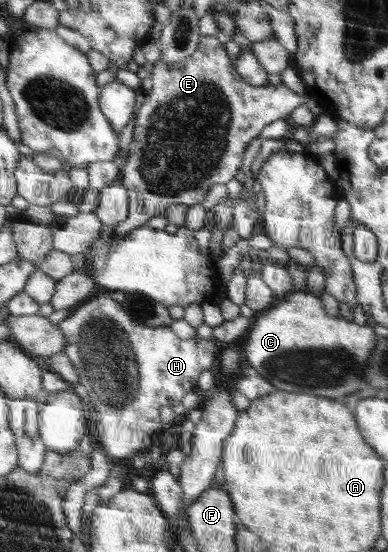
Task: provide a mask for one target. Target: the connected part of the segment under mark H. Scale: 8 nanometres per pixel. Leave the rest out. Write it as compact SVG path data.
M108 293L88 298L75 307L58 327L65 338L63 352L71 359L79 373L79 384L87 390L86 403L91 400L99 421L95 425L94 446L103 449L114 461L139 459L147 454L153 433L164 429L159 418L161 406L173 407L181 403L188 392L197 387L198 376L208 369L219 354L221 346L215 341L191 338L179 339L169 327L149 328L137 324L121 303L109 298Z

